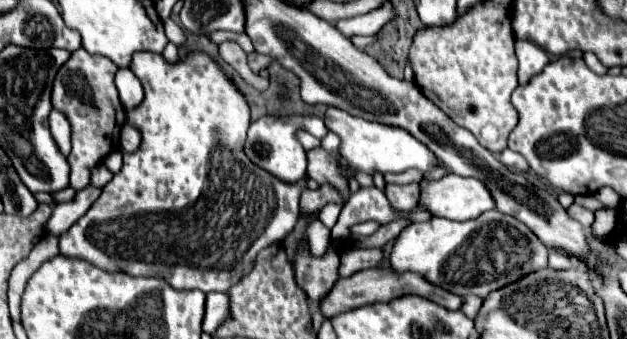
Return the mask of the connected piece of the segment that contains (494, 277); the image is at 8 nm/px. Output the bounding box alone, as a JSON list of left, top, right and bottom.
[391,210,549,298]

